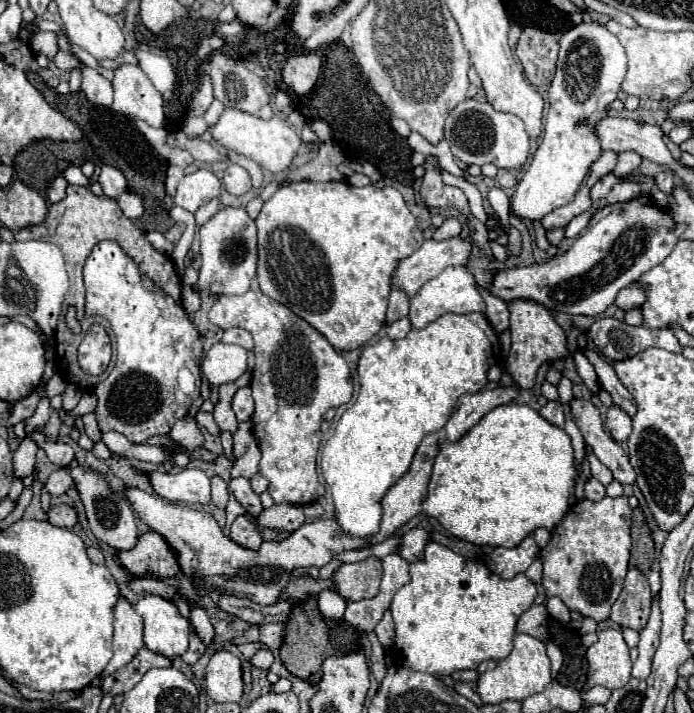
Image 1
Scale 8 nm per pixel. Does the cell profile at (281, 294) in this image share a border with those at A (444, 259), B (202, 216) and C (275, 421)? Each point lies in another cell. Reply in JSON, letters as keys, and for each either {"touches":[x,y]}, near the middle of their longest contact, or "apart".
{"A":{"touches":[404,259]},"B":"apart","C":{"touches":[297,315]}}

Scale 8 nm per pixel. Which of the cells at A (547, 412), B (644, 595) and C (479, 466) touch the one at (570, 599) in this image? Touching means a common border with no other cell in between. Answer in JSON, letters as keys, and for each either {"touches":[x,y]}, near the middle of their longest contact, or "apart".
{"A":"apart","B":{"touches":[620,591]},"C":{"touches":[561,519]}}

